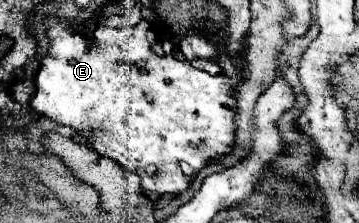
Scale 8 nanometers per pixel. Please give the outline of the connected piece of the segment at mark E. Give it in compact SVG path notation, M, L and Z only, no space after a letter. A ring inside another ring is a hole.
M62 20L58 24L46 24L48 26L48 38L50 38L50 52L48 56L42 60L42 66L40 66L40 72L34 80L34 86L36 86L36 92L30 100L30 106L38 112L38 114L44 114L52 120L56 120L58 124L62 126L72 126L74 130L78 130L80 134L84 134L88 140L90 140L90 146L100 154L100 156L106 156L106 158L112 158L114 162L118 162L122 168L126 168L128 172L134 172L142 178L142 188L146 192L146 196L152 200L152 202L158 202L160 198L164 196L178 196L184 192L184 172L180 168L182 162L188 162L192 168L196 170L202 170L204 166L208 166L212 160L218 160L226 154L232 152L232 146L234 146L234 140L236 140L236 126L234 126L234 116L236 116L236 98L234 98L234 86L238 82L240 76L210 76L208 72L204 70L198 70L194 68L188 60L178 60L176 54L172 52L180 52L180 42L176 42L176 36L172 34L166 34L166 32L160 32L158 28L154 28L150 22L146 20L140 20L138 24L134 26L126 26L126 28L108 28L108 26L86 26L79 31L74 30L72 24L62 24ZM92 33L95 37L94 44L92 44L92 50L90 44L88 44L88 38L86 34ZM152 44L160 46L162 48L162 56L158 56L154 50L152 50Z

